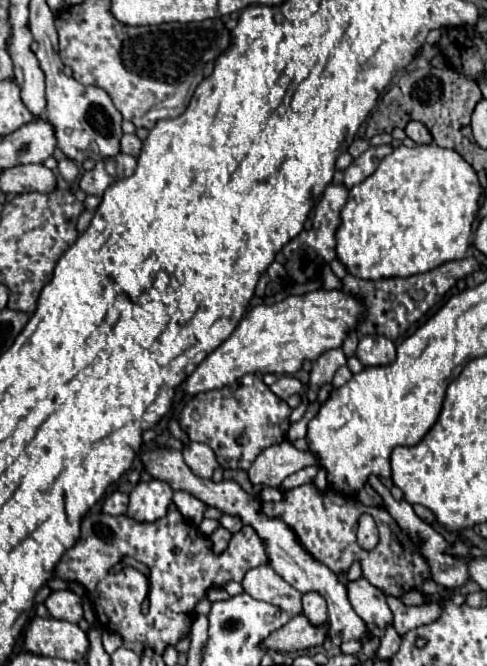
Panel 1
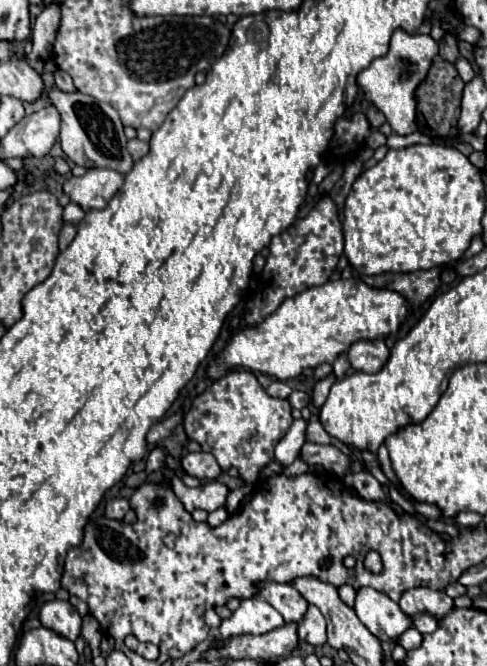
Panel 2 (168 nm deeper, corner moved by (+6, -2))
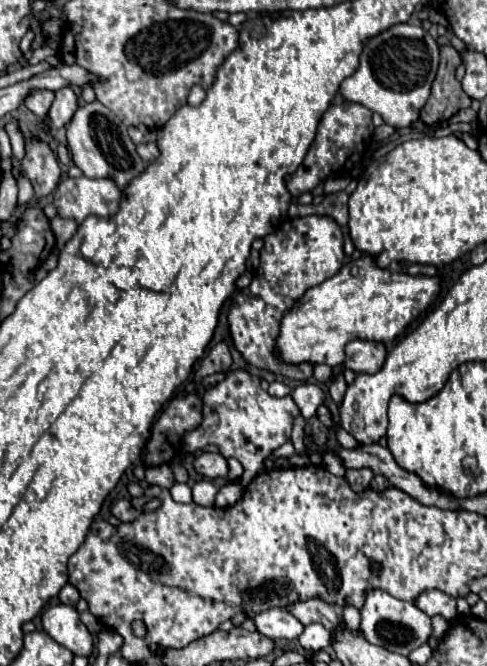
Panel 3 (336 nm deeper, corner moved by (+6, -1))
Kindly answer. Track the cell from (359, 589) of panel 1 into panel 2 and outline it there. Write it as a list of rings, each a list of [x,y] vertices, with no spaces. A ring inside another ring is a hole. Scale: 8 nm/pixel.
[[[360,588],[356,592],[354,610],[360,622],[384,642],[396,642],[398,636],[410,628],[410,618],[400,610],[400,606],[374,588]]]

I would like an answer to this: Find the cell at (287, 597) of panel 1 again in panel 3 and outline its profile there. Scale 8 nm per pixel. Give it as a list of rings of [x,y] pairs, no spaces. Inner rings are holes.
[[[308,599],[308,601],[298,601],[294,605],[288,607],[288,611],[300,619],[304,625],[310,625],[310,623],[320,623],[324,625],[330,635],[336,633],[336,627],[340,627],[342,621],[342,611],[340,607],[334,607],[330,603],[324,603],[322,599]]]

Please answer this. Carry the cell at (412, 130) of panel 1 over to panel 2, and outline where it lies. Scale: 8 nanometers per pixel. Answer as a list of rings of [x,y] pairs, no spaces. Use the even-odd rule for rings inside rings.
[[[396,30],[392,34],[388,54],[384,58],[372,60],[372,64],[358,74],[358,84],[364,90],[366,98],[384,112],[388,124],[396,134],[416,132],[414,90],[426,78],[428,68],[436,54],[438,54],[438,44],[432,40],[432,36],[426,36],[426,34],[410,36],[404,30]]]

